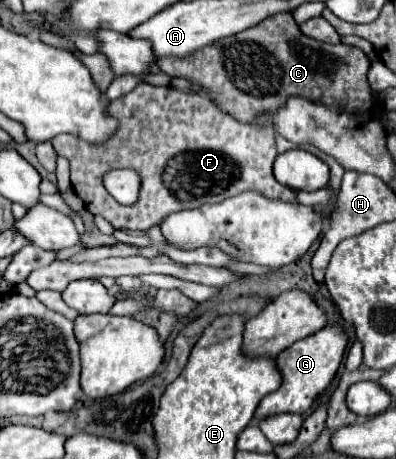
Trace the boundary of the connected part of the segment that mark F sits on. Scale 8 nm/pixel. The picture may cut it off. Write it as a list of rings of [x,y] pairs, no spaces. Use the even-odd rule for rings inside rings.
[[[138,85],[128,95],[110,103],[108,113],[120,121],[120,129],[112,135],[112,139],[104,145],[90,145],[78,137],[58,135],[50,143],[54,145],[60,157],[70,161],[70,181],[74,193],[84,201],[86,209],[94,215],[102,215],[116,229],[140,229],[146,231],[154,225],[160,225],[168,213],[196,209],[206,203],[220,203],[236,193],[244,193],[246,189],[256,189],[264,193],[264,197],[298,203],[296,191],[280,185],[274,179],[273,163],[278,155],[276,133],[272,125],[246,125],[234,121],[228,113],[220,111],[214,103],[210,103],[204,95],[198,93],[182,93],[174,87],[156,87],[156,85]],[[112,169],[136,169],[142,179],[140,197],[136,205],[120,205],[112,199],[112,195],[104,189],[102,175]]]

